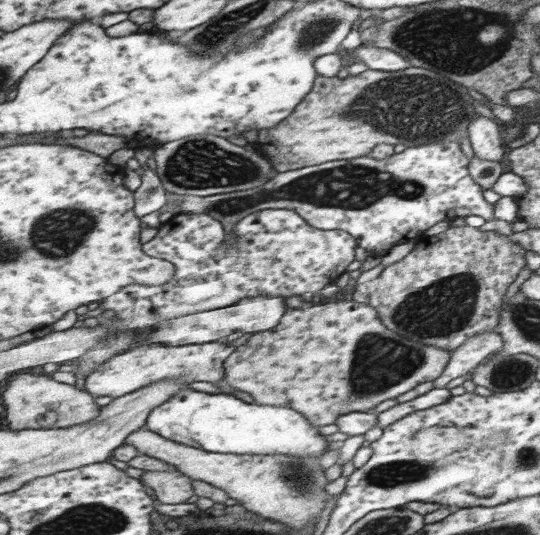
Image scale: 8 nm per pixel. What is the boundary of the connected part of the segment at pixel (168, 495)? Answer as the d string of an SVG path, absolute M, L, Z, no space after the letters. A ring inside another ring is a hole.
M177 468L167 471L147 471L141 479L156 491L165 504L185 504L196 494L194 479Z

